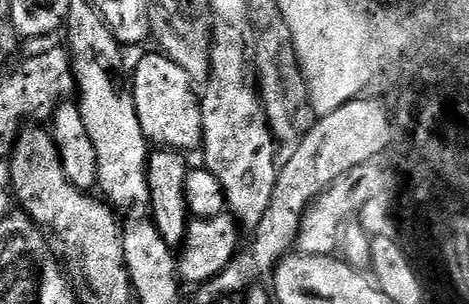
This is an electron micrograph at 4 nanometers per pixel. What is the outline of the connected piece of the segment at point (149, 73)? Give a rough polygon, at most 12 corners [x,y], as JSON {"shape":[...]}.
{"shape":[[148,53],[130,100],[153,146],[199,150],[194,82],[179,60]]}

